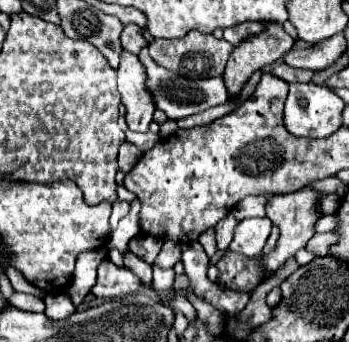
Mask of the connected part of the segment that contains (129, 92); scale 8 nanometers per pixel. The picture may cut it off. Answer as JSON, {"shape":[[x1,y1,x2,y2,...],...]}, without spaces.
{"shape":[[123,51,121,53,121,65,117,71,119,81,119,93,123,99,123,105,127,107,127,127,131,131,145,133,153,121,155,103,151,99,151,93,145,89,145,67,139,63,137,55]]}

